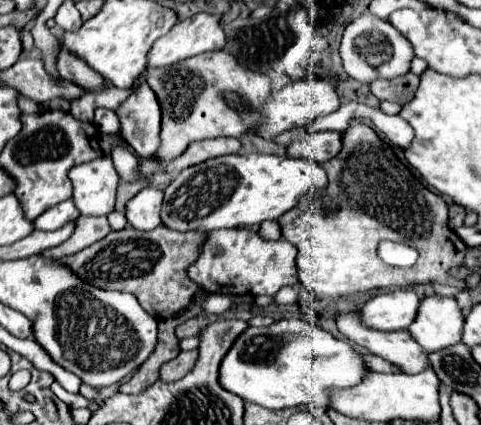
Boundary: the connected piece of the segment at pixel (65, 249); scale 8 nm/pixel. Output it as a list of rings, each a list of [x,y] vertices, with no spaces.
[[[82,215],[76,221],[74,235],[58,247],[42,251],[42,255],[48,259],[60,259],[66,255],[74,255],[80,249],[84,249],[86,245],[92,245],[92,243],[104,239],[108,233],[110,233],[110,225],[108,225],[106,217],[84,217]]]

